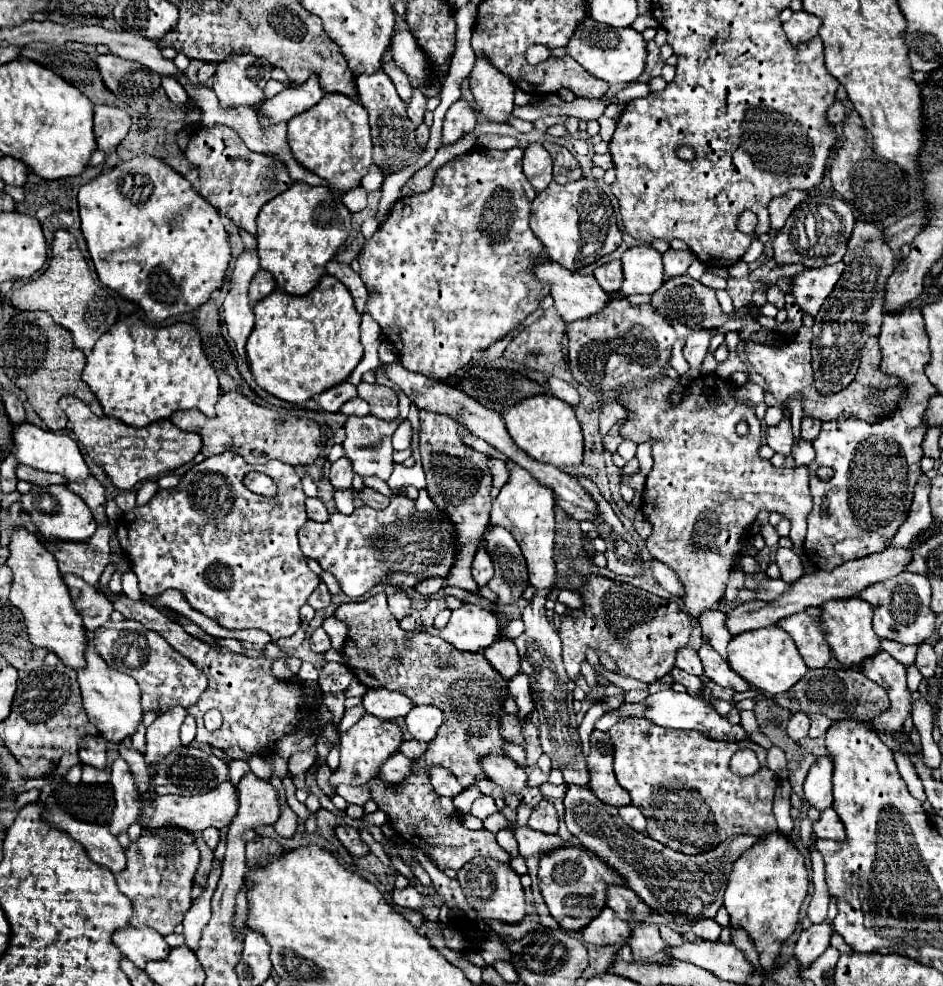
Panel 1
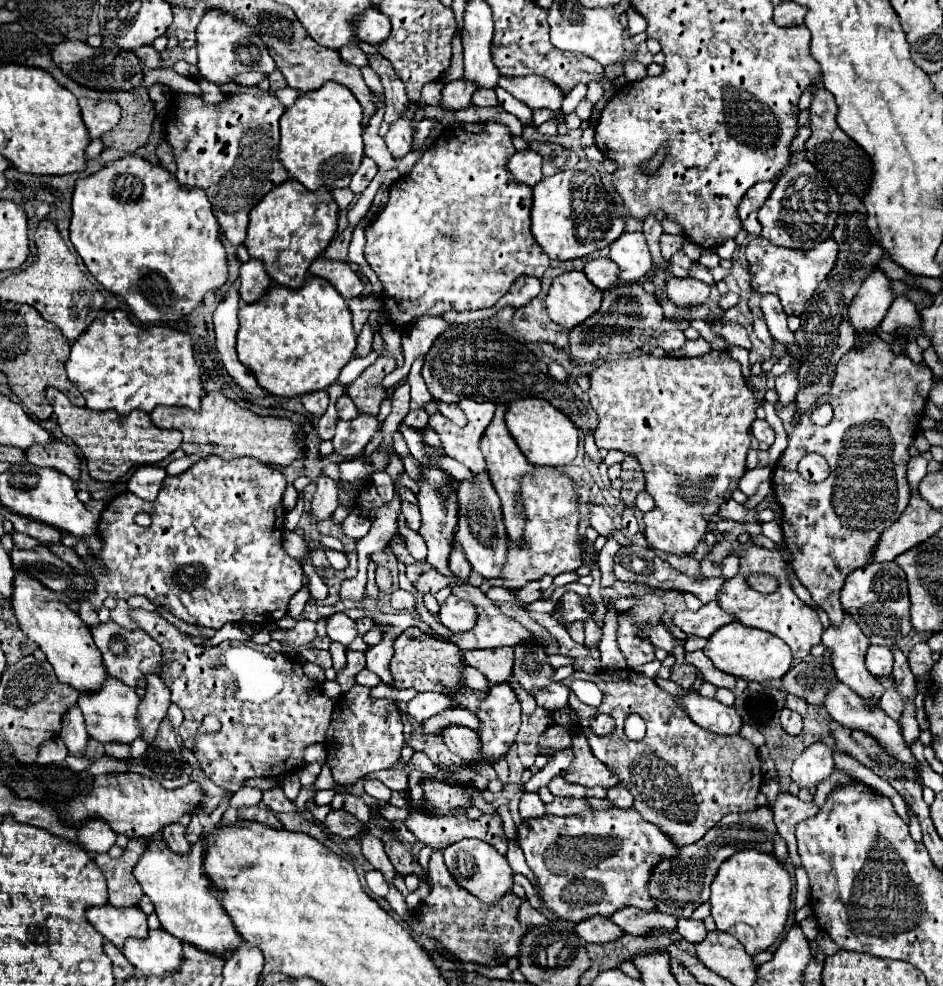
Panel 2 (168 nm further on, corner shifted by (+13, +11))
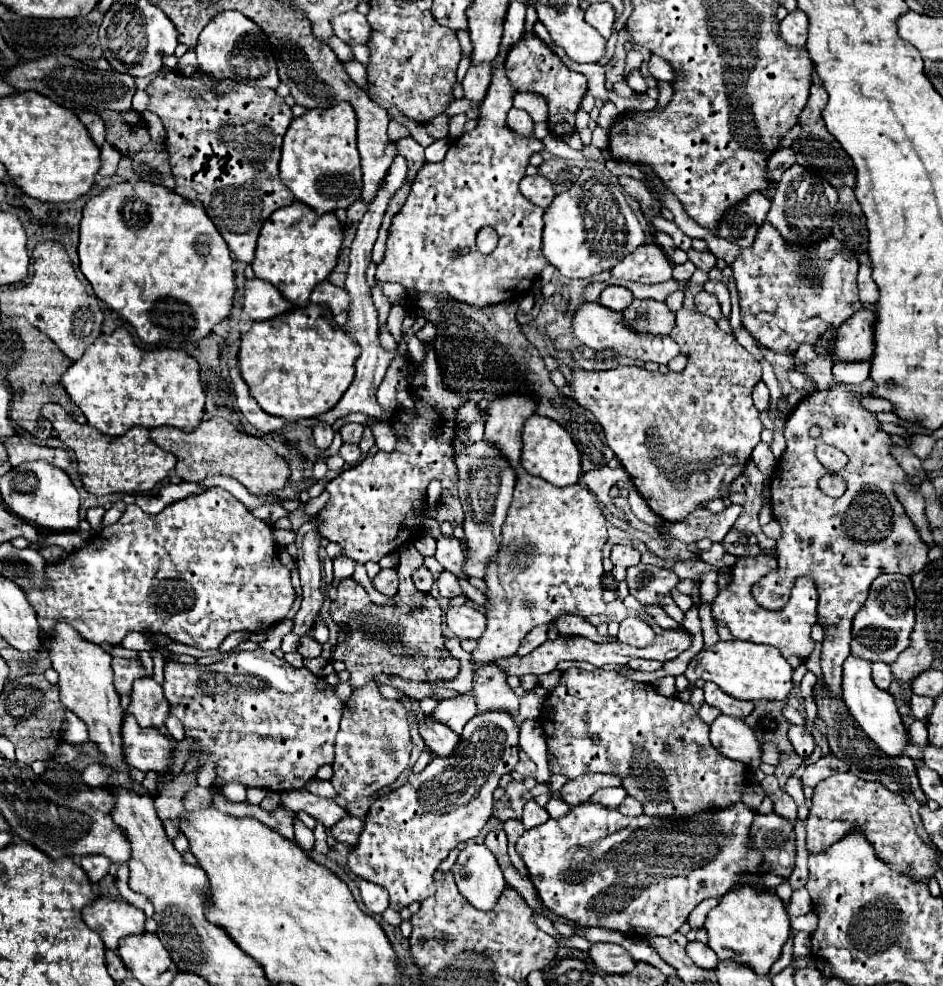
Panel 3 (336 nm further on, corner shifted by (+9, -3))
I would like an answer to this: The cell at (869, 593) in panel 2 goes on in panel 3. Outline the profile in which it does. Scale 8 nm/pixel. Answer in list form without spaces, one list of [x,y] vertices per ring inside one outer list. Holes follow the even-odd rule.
[[[882,574],[870,586],[870,594],[852,622],[852,652],[870,662],[892,664],[902,650],[908,648],[910,632],[914,628],[914,588],[910,576]]]

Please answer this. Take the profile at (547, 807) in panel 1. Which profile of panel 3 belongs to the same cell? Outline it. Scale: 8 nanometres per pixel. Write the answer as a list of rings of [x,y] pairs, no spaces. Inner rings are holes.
[[[528,800],[528,802],[526,802],[526,806],[524,806],[524,814],[522,814],[522,824],[524,824],[526,830],[544,824],[548,818],[550,818],[550,816],[548,816],[546,808],[540,808],[534,800]]]

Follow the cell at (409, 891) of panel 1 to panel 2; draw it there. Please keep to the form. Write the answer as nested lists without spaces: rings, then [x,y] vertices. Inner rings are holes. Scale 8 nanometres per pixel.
[[[370,870],[370,872],[366,872],[366,884],[368,884],[368,888],[376,894],[376,896],[386,896],[388,894],[388,882],[384,880],[384,876],[382,876],[382,872],[378,872],[378,870]]]

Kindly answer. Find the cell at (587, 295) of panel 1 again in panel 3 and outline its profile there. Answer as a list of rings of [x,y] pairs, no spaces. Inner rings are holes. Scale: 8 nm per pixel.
[[[584,302],[580,304],[574,312],[568,314],[572,322],[572,334],[588,348],[592,350],[604,350],[612,348],[620,356],[630,356],[630,358],[640,358],[644,362],[656,362],[656,364],[668,364],[672,358],[680,354],[678,344],[670,336],[650,336],[650,334],[638,334],[622,324],[622,314],[614,312],[598,302]]]

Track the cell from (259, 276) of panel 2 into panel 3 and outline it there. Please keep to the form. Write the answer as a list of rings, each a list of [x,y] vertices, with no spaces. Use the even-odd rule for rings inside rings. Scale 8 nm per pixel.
[[[252,278],[244,286],[244,312],[252,320],[270,320],[286,310],[292,310],[292,304],[282,298],[282,294],[264,280]]]

